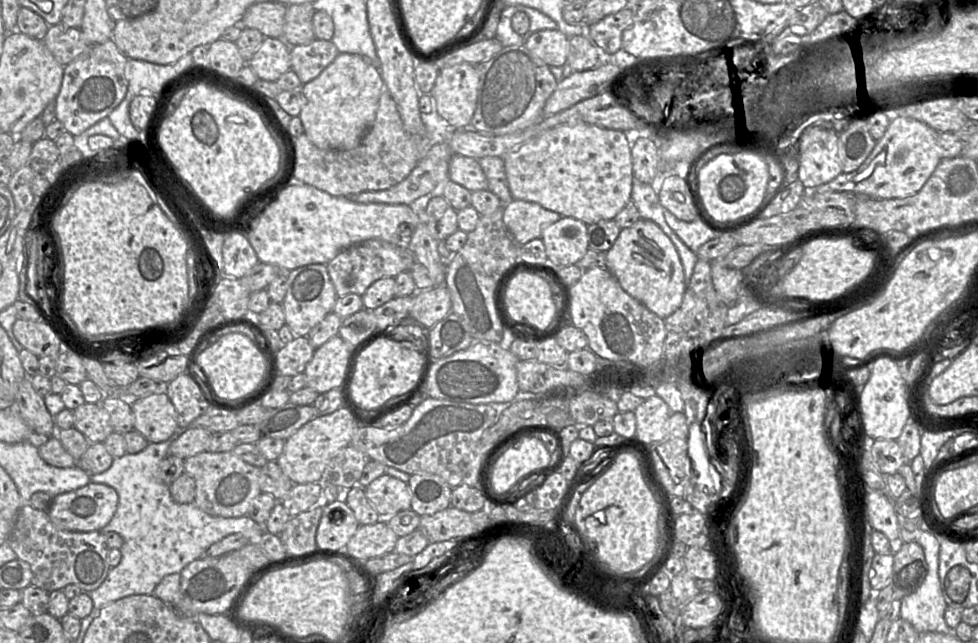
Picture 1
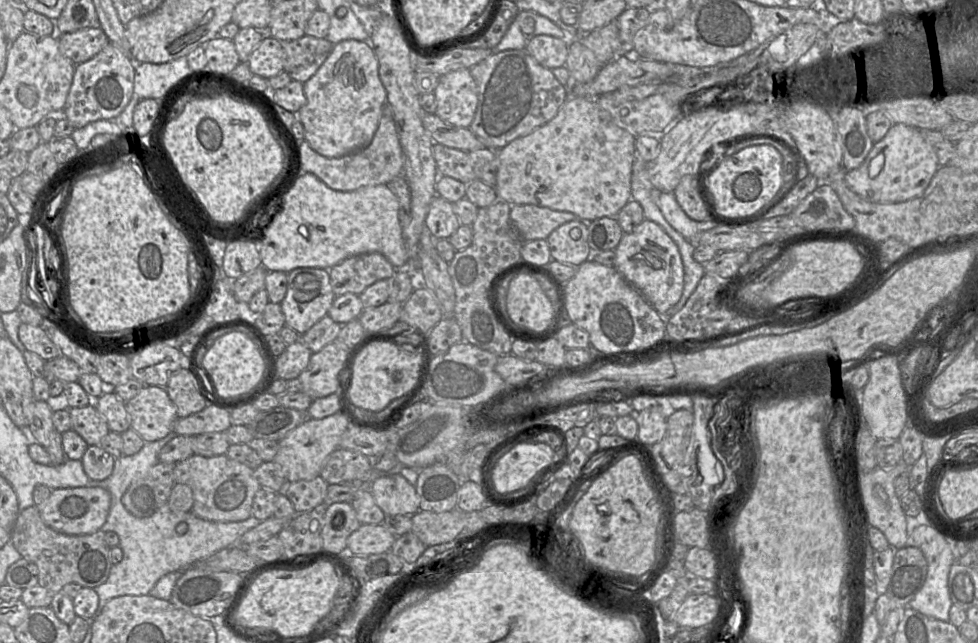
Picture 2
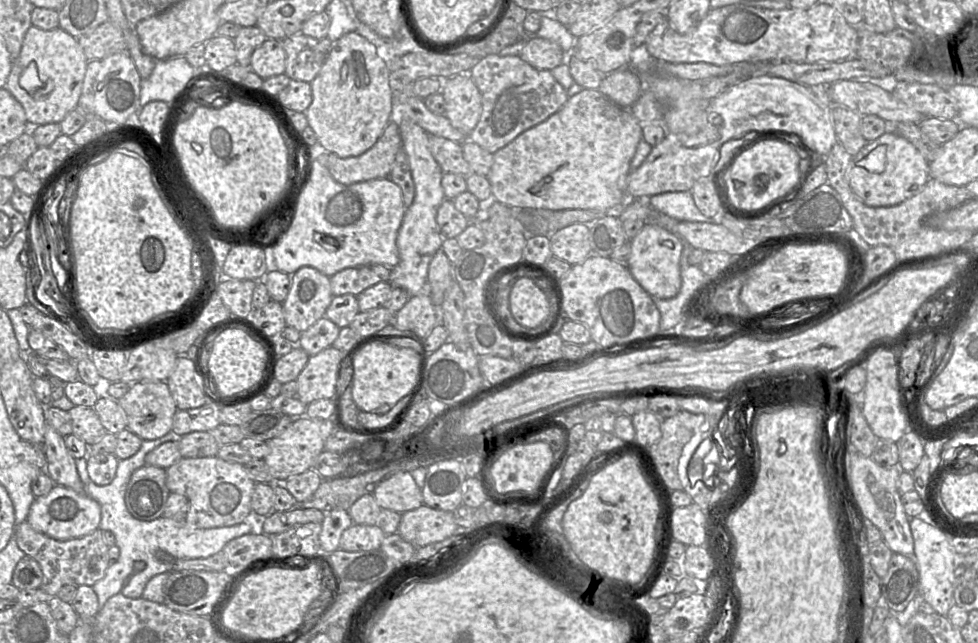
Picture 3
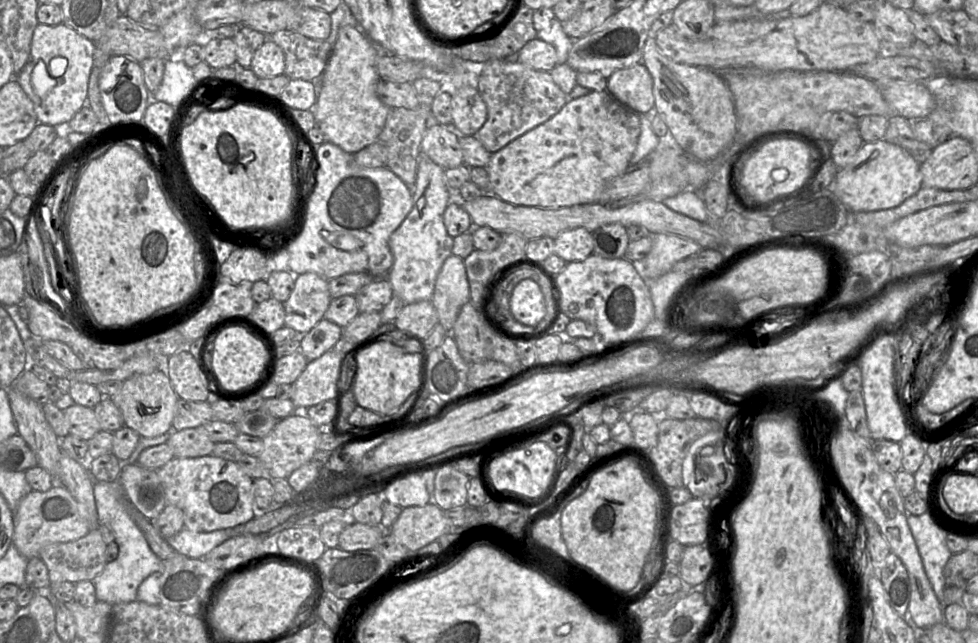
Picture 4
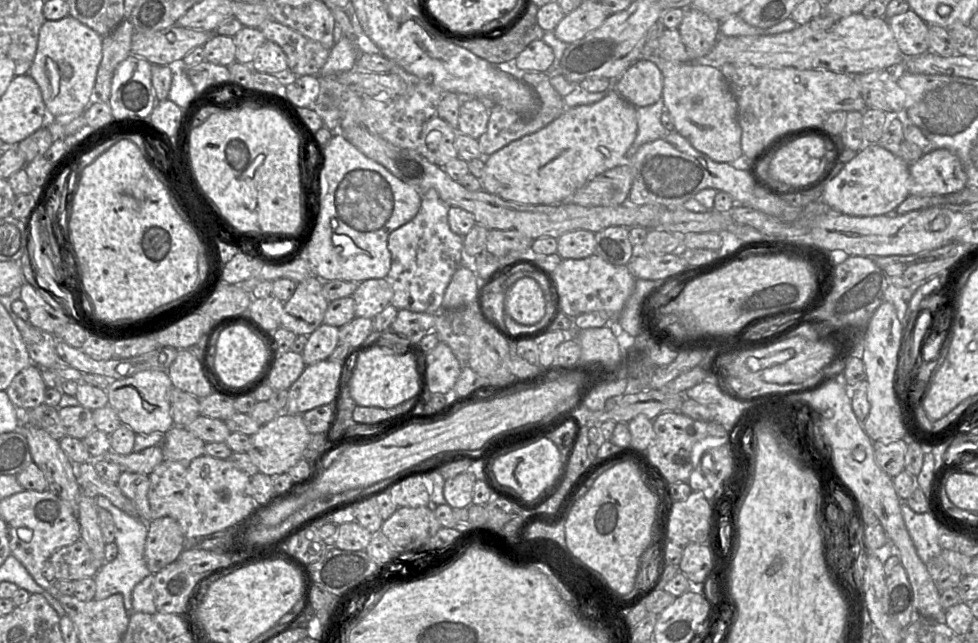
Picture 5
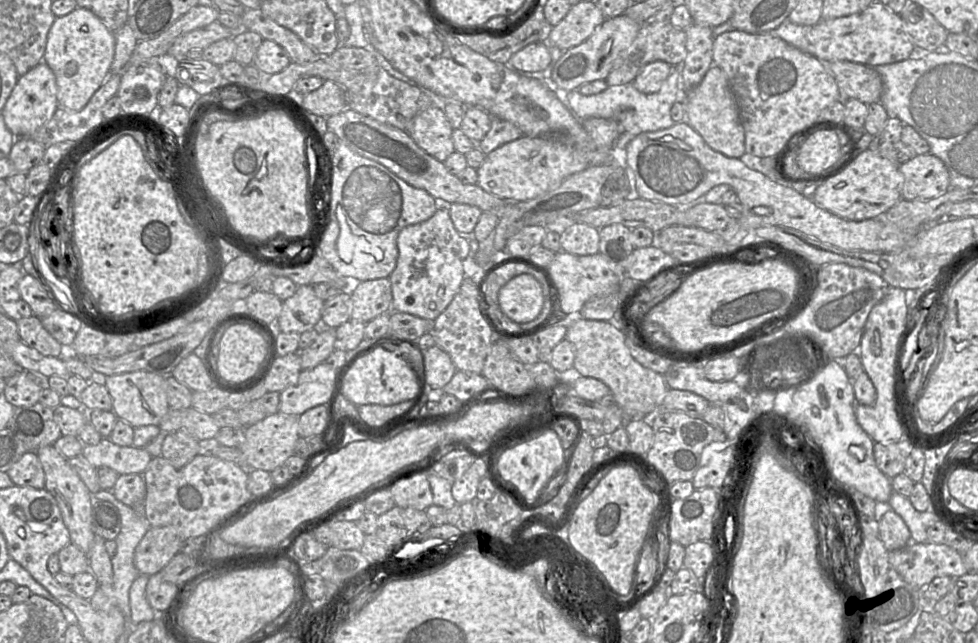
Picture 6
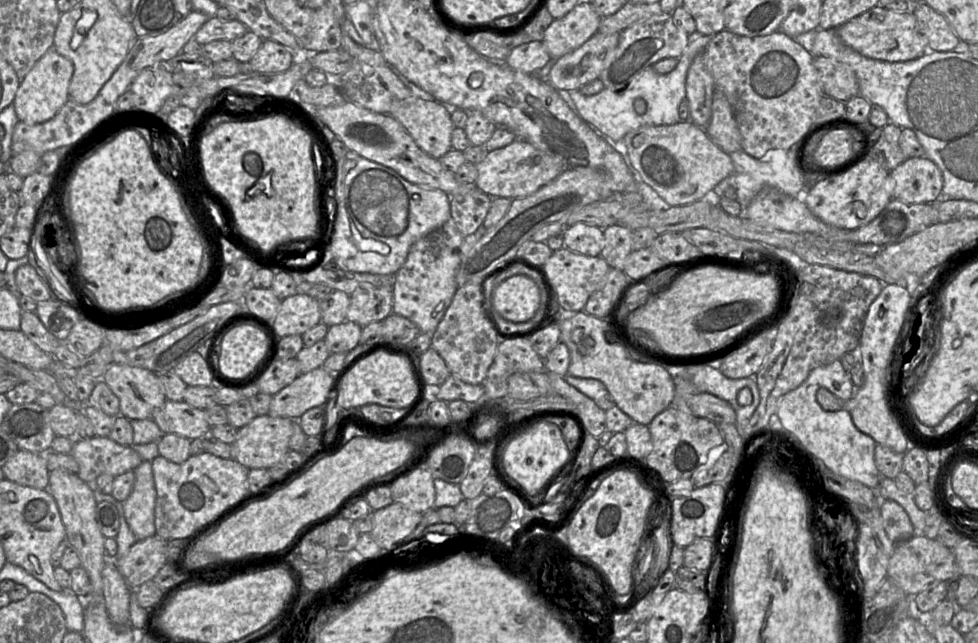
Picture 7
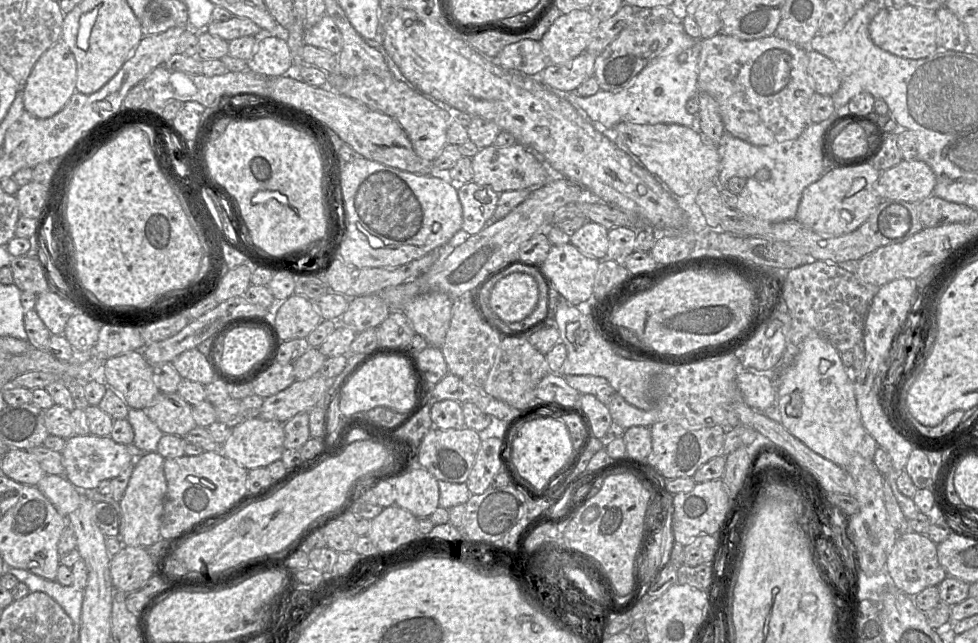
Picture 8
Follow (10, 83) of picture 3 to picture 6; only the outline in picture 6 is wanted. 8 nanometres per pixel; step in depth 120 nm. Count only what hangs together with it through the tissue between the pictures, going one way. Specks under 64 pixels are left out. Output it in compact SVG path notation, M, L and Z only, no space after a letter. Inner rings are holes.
M77 7L67 15L56 17L48 32L42 61L55 74L58 107L72 111L82 110L109 76L114 53L114 32L92 11ZM68 62L77 65L77 72L72 76L65 74Z

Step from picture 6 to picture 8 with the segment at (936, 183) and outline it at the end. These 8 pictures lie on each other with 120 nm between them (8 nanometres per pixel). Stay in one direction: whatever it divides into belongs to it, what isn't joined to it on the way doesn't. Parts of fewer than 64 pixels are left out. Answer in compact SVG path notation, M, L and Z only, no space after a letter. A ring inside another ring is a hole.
M918 159L903 160L882 171L877 181L877 192L883 200L920 203L933 195L936 176L931 167Z

